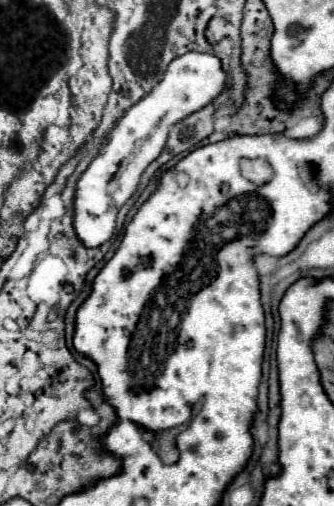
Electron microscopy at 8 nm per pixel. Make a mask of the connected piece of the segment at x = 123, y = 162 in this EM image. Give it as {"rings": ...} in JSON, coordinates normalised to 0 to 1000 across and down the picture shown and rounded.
{"rings":[[[551,105],[503,128],[491,156],[371,223],[371,231],[323,263],[299,306],[275,314],[228,370],[222,453],[257,488],[299,488],[335,468],[353,413],[413,374],[425,338],[485,302],[503,275],[503,255],[617,211],[671,180],[671,172],[677,140],[647,109]]]}

